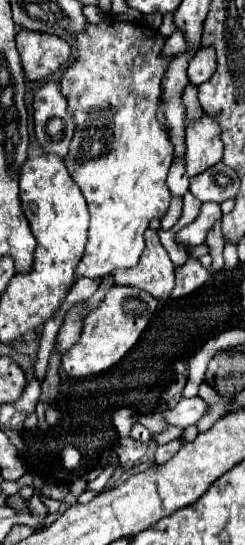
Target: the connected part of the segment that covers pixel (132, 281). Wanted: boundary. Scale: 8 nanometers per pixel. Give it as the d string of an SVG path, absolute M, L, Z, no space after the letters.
M145 231L145 251L131 269L117 269L113 275L117 285L129 285L151 293L155 299L169 299L175 285L175 265L159 243L157 231Z

